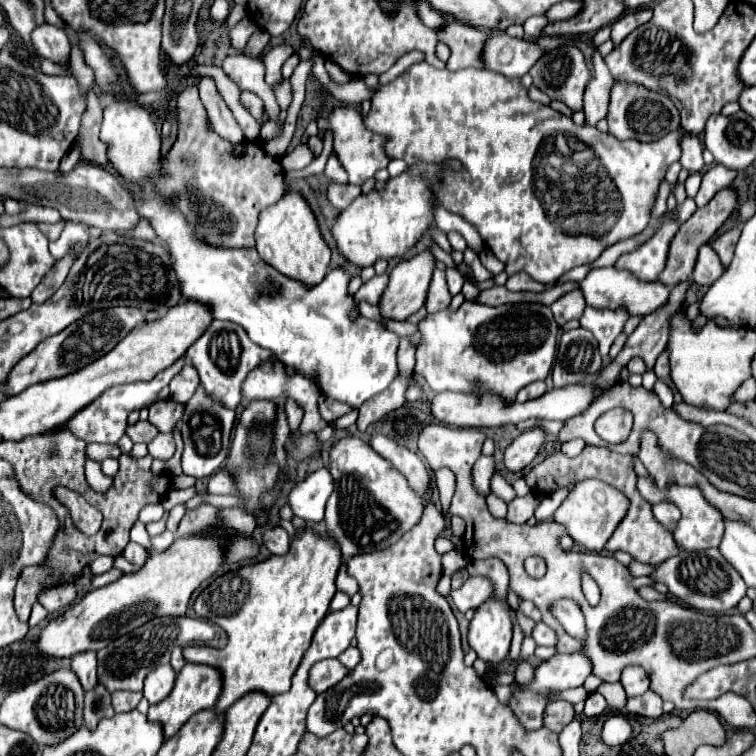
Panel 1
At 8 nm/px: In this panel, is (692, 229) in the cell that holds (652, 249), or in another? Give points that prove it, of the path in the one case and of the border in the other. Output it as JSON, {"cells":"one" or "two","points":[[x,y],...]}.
{"cells":"two","points":[[658,279],[659,274],[664,270],[664,265],[667,263],[668,245],[681,227],[681,223]]}

